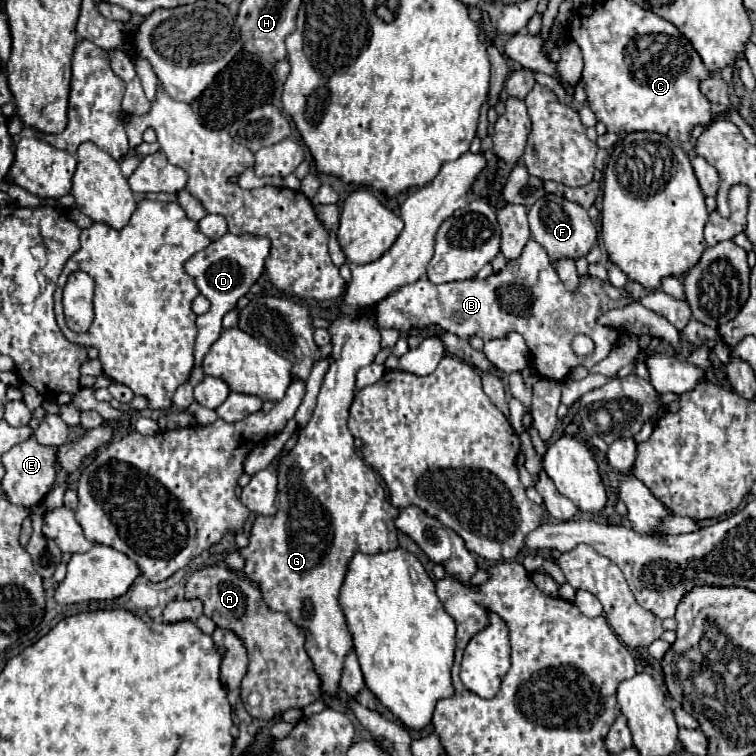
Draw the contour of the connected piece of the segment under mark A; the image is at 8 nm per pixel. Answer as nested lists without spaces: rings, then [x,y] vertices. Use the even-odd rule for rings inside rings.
[[[219,565],[199,569],[187,577],[185,597],[201,599],[205,615],[209,615],[219,627],[233,629],[243,639],[249,655],[249,669],[241,683],[241,699],[245,701],[249,715],[271,721],[287,709],[303,709],[321,699],[321,681],[303,647],[305,633],[297,629],[285,613],[273,613],[265,605],[259,587],[243,573]],[[251,693],[261,695],[261,703],[257,707],[249,707],[247,703]]]

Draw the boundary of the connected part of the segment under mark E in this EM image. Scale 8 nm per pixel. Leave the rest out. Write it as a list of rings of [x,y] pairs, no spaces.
[[[33,435],[21,443],[17,443],[17,447],[11,447],[3,457],[1,463],[5,467],[5,475],[1,481],[1,489],[5,493],[5,497],[9,499],[9,503],[13,505],[23,505],[23,507],[37,507],[45,495],[51,491],[55,477],[57,477],[57,457],[55,457],[53,447],[45,447],[39,445]]]

